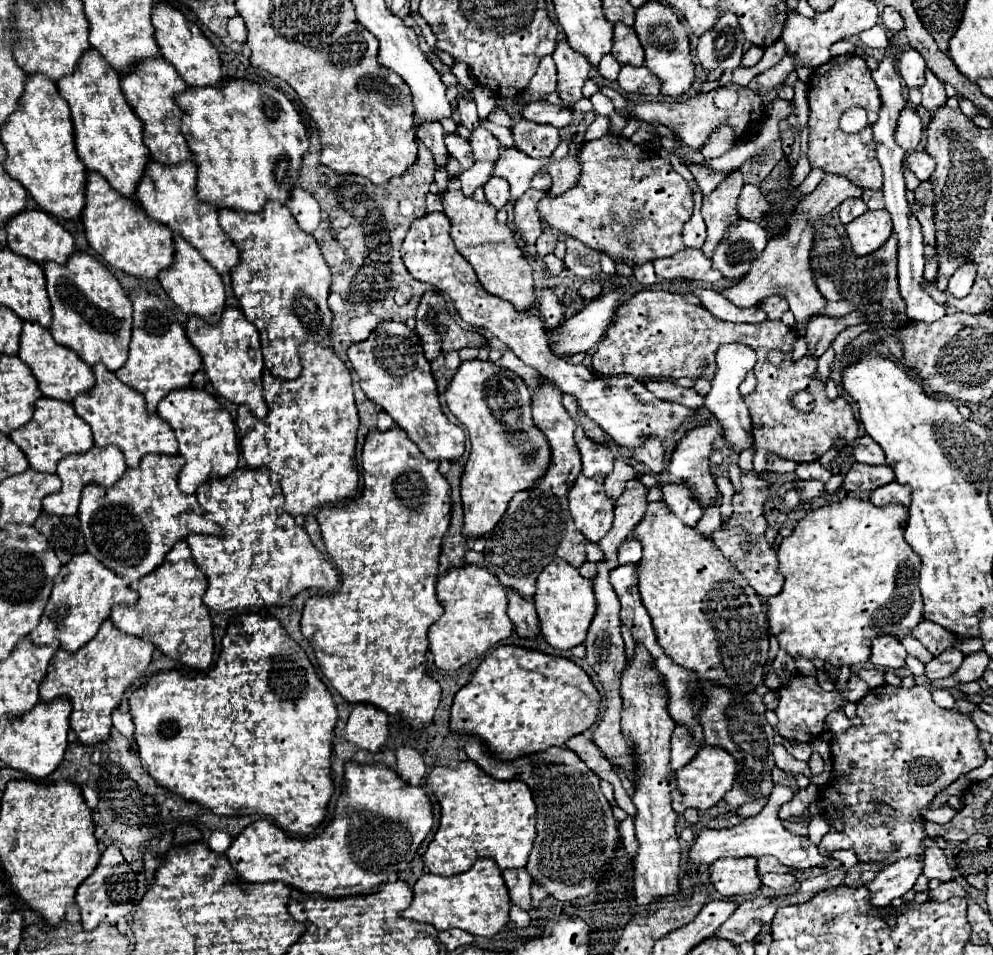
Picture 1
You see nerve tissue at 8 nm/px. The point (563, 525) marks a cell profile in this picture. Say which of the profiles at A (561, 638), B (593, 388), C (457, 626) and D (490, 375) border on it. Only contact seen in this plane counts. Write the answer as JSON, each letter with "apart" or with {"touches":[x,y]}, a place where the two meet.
{"A":{"touches":[546,566]},"B":{"touches":[561,397]},"C":{"touches":[493,575]},"D":{"touches":[540,476]}}

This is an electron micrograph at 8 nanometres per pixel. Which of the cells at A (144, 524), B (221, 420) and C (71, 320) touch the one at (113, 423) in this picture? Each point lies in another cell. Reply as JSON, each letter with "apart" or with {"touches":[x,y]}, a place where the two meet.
{"A":{"touches":[148,454]},"B":{"touches":[172,429]},"C":{"touches":[104,366]}}

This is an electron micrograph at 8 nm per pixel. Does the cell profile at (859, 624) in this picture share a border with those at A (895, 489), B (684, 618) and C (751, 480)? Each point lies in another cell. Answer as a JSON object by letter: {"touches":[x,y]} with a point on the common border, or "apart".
{"A":{"touches":[887,503]},"B":{"touches":[767,619]},"C":{"touches":[780,573]}}

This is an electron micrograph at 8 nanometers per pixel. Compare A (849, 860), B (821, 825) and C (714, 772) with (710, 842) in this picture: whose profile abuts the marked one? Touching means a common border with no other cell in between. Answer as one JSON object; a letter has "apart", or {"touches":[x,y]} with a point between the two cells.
{"A":{"touches":[838,860]},"B":{"touches":[811,842]},"C":"apart"}

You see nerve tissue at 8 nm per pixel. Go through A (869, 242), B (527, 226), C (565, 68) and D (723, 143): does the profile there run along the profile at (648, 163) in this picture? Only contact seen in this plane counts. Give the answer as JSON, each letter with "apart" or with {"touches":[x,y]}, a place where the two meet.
{"A":"apart","B":{"touches":[537,207]},"C":"apart","D":"apart"}

